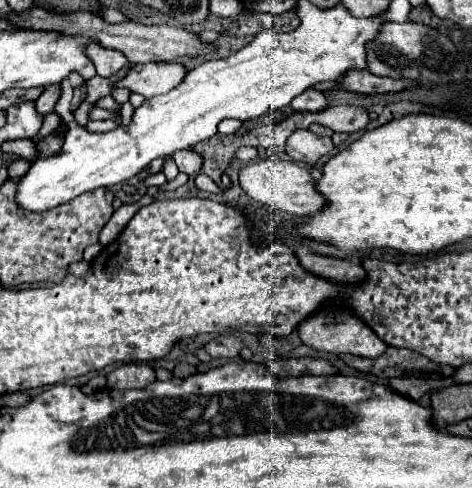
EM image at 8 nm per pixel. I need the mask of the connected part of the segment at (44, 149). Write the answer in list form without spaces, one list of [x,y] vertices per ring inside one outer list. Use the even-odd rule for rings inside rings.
[[[50,134],[50,136],[46,136],[40,144],[38,144],[38,156],[50,156],[50,154],[54,154],[54,152],[58,152],[58,148],[62,146],[62,138],[58,138],[58,136],[54,136],[54,134]]]

